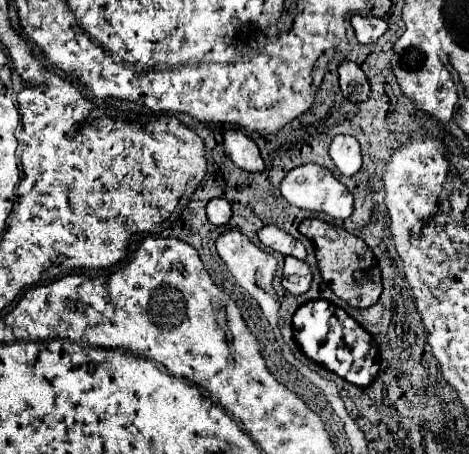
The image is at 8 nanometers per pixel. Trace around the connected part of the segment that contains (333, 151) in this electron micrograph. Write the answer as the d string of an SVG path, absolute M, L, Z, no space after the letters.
M338 135L330 145L330 157L342 175L354 175L362 167L360 143L352 135Z

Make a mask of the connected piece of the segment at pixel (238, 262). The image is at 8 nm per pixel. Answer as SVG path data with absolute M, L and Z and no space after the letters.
M230 229L226 233L222 233L218 239L216 239L216 249L218 249L218 255L220 259L226 263L226 267L230 269L230 273L234 275L234 279L238 281L238 285L242 285L256 301L258 305L262 307L266 319L270 321L270 325L276 329L278 333L278 297L276 297L276 291L272 289L272 279L274 279L274 273L276 273L276 267L278 267L278 261L274 259L274 255L270 255L268 251L256 247L246 235L242 235L238 229Z

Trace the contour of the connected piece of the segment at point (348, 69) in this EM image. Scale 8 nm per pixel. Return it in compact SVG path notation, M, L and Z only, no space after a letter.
M342 61L338 67L338 75L340 75L340 89L342 95L352 101L352 103L360 103L368 99L368 79L364 75L364 71L354 63L354 61Z

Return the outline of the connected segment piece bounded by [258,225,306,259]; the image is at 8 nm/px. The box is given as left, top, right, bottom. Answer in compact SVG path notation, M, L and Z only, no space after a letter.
M264 225L258 231L258 237L260 237L262 245L266 245L268 249L280 251L282 255L292 255L292 257L298 257L298 259L306 259L304 245L276 225Z

